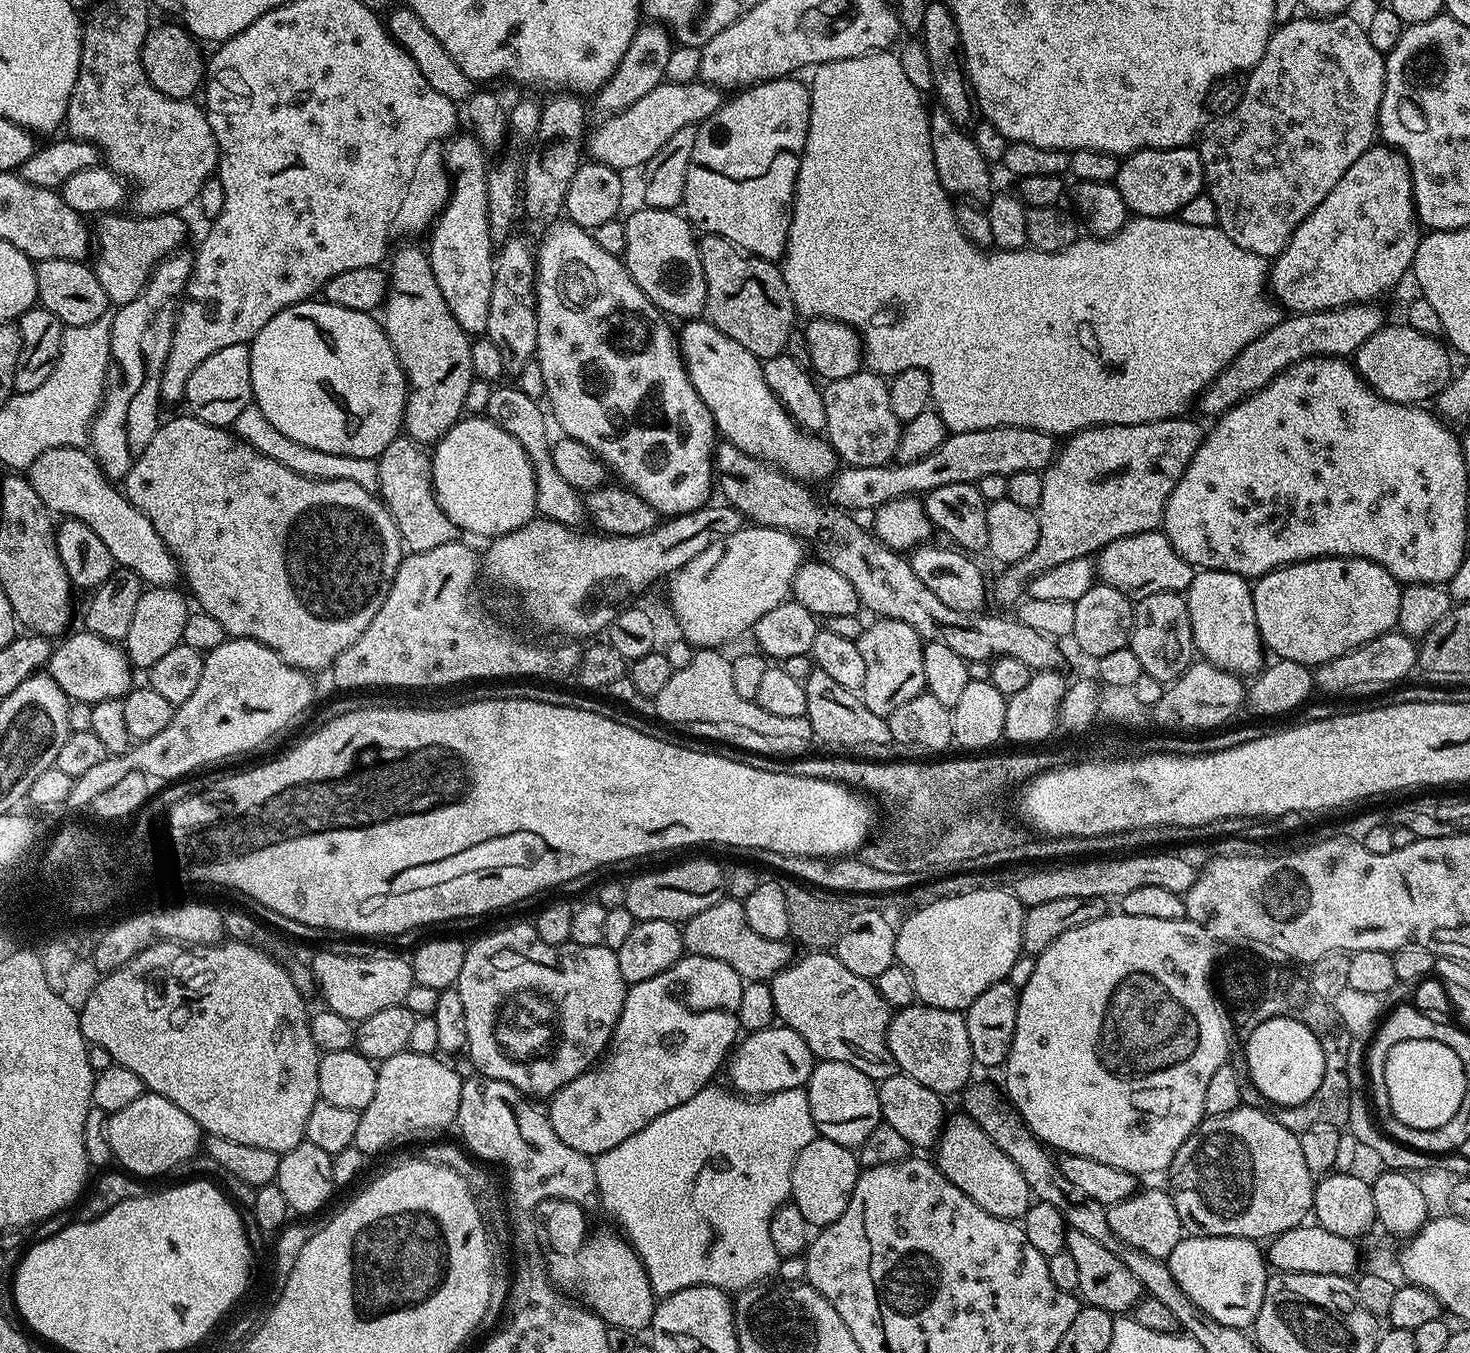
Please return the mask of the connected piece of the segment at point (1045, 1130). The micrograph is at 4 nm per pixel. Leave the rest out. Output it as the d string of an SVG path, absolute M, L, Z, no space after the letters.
M1106 914L1074 930L1066 930L1066 934L1054 938L1054 942L1050 942L1050 946L1046 946L1046 950L1035 957L1034 974L1030 974L1030 982L1026 982L1026 986L1019 989L1018 1026L1014 1026L1014 1042L1002 1065L1002 1088L1032 1135L1049 1149L1069 1156L1094 1158L1094 1162L1106 1162L1106 1166L1118 1166L1118 1170L1126 1170L1137 1178L1144 1178L1147 1172L1171 1169L1179 1148L1204 1120L1206 1086L1210 1086L1210 1078L1214 1072L1230 1060L1228 1020L1223 1016L1225 1005L1214 987L1214 976L1212 980L1212 967L1216 964L1218 944L1207 930L1187 918L1167 920L1115 915Z

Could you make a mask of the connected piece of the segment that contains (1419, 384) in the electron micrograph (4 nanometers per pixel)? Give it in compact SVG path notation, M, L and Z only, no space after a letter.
M1388 322L1370 338L1366 338L1366 342L1362 342L1360 349L1354 353L1354 367L1356 373L1382 398L1386 398L1395 404L1420 406L1439 396L1441 390L1448 385L1449 380L1454 375L1452 360L1448 357L1449 349L1443 343L1440 345L1440 343L1441 341L1437 337L1422 334L1422 330L1414 330L1407 322L1400 322L1400 324Z

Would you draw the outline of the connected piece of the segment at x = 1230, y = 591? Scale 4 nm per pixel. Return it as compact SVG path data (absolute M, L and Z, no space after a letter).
M1213 568L1197 571L1186 590L1186 599L1190 610L1192 643L1207 663L1227 668L1244 678L1259 673L1265 667L1266 649L1260 639L1258 618L1254 618L1252 584L1245 577Z

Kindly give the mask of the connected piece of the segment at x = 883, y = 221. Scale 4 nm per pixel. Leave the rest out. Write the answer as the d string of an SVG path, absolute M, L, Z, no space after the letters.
M885 50L885 51L883 51L883 52L870 52L870 53L868 53L868 55L866 55L866 56L859 56L859 57L858 57L858 58L846 58L846 59L845 59L845 60L835 60L835 61L834 61L834 62L826 62L826 63L825 63L825 64L817 64L817 65L815 65L815 68L814 68L814 71L813 71L813 72L812 72L812 73L811 73L811 75L812 75L812 74L813 74L813 76L812 76L812 80L811 80L811 79L810 79L810 91L811 91L811 93L812 93L812 105L811 105L811 106L810 106L810 122L809 122L809 123L808 123L808 133L807 133L807 134L806 134L806 146L805 146L805 147L804 147L804 153L802 153L802 154L801 154L801 156L800 156L800 169L799 169L799 170L798 170L798 174L797 174L797 175L796 175L796 192L795 192L795 193L793 193L793 195L792 195L792 210L791 210L791 213L792 213L792 217L791 217L791 218L790 218L790 222L789 222L789 223L788 223L788 237L787 237L787 238L786 238L786 244L785 244L785 246L784 246L784 254L783 254L783 257L782 257L782 271L783 271L783 273L784 273L784 281L785 281L785 282L786 282L786 290L790 290L790 298L791 298L791 299L792 299L792 304L793 304L793 305L794 305L794 307L796 307L796 310L797 310L797 313L799 313L799 315L800 315L800 316L801 316L801 317L804 317L804 318L823 318L823 319L825 319L825 320L837 320L837 321L838 321L838 322L842 322L842 323L843 323L843 324L848 324L848 325L850 325L850 326L851 326L851 327L852 327L852 328L854 328L854 329L856 329L856 331L857 331L857 332L859 332L859 334L860 334L860 343L861 343L861 344L863 344L863 345L864 345L864 358L863 358L863 363L864 363L864 364L865 364L865 365L867 365L867 367L868 367L868 368L869 368L869 369L872 369L872 370L875 370L875 371L876 371L876 372L877 372L877 373L879 373L879 375L881 375L881 376L883 376L883 377L885 377L885 378L891 378L891 377L893 377L893 376L895 376L895 374L896 374L896 373L897 373L897 372L902 372L902 371L904 371L904 370L906 370L906 369L907 369L907 368L917 368L917 369L918 369L918 370L922 370L922 371L924 371L924 372L925 372L925 374L926 374L926 375L928 375L928 376L929 376L929 380L930 380L930 390L931 390L931 403L930 403L930 404L931 404L931 407L932 407L932 408L933 408L933 409L934 409L934 410L935 410L935 411L936 411L936 413L937 413L937 414L939 414L939 416L940 416L940 417L941 417L941 418L942 418L942 422L943 422L943 423L944 423L944 426L945 426L945 429L947 429L947 431L948 431L948 432L949 432L949 433L953 433L953 432L965 432L965 431L966 431L966 430L990 430L990 429L991 429L991 428L1001 428L1001 426L1003 426L1003 424L1005 424L1005 425L1006 425L1006 426L1022 426L1022 427L1023 427L1023 428L1033 428L1033 429L1034 429L1034 430L1042 430L1042 431L1043 431L1043 432L1045 432L1045 433L1046 433L1046 434L1050 434L1050 435L1051 435L1051 436L1055 436L1055 437L1057 437L1057 438L1067 438L1067 437L1069 437L1069 436L1071 436L1071 435L1072 435L1072 433L1073 433L1073 432L1081 432L1081 430L1083 430L1083 428L1094 428L1094 427L1097 427L1097 426L1099 426L1099 425L1101 425L1101 424L1145 424L1145 423L1146 423L1146 422L1154 422L1154 421L1155 421L1155 420L1174 420L1174 419L1177 419L1177 418L1180 418L1180 417L1183 417L1183 416L1184 416L1184 415L1185 415L1185 413L1187 413L1187 412L1184 412L1184 411L1186 411L1186 410L1187 410L1187 408L1188 408L1188 407L1190 407L1190 406L1191 406L1191 404L1192 404L1192 407L1193 407L1193 405L1195 405L1195 404L1196 404L1196 403L1197 403L1197 400L1198 400L1198 397L1199 397L1199 395L1200 395L1200 393L1201 393L1201 392L1203 392L1203 391L1204 391L1204 389L1205 389L1205 388L1209 388L1209 386L1210 386L1210 385L1211 385L1211 384L1212 384L1212 383L1213 383L1213 382L1214 382L1214 378L1218 378L1218 374L1219 374L1219 373L1220 373L1220 372L1221 372L1221 370L1223 370L1223 368L1225 368L1225 367L1226 367L1226 366L1227 366L1227 364L1231 364L1231 363L1232 363L1232 361L1233 361L1233 360L1235 360L1235 358L1236 358L1236 355L1238 355L1238 353L1239 353L1239 352L1241 352L1241 351L1242 351L1242 350L1246 350L1246 346L1250 346L1250 342L1254 342L1254 341L1255 341L1255 340L1256 340L1256 339L1257 339L1257 338L1259 338L1259 337L1260 337L1260 336L1261 336L1261 335L1262 335L1262 334L1266 334L1266 333L1267 333L1267 332L1269 332L1269 331L1270 331L1270 329L1271 329L1271 328L1272 328L1272 327L1273 327L1273 326L1275 326L1275 324L1277 324L1277 322L1279 322L1279 321L1280 321L1280 320L1281 320L1281 319L1282 319L1282 308L1281 308L1281 305L1280 305L1280 304L1279 304L1279 303L1276 303L1276 302L1273 302L1273 301L1272 301L1272 300L1271 300L1271 299L1270 299L1270 296L1269 296L1269 293L1268 293L1268 291L1269 291L1269 288L1270 288L1270 264L1269 264L1269 261L1268 261L1268 260L1267 260L1267 259L1265 259L1265 257L1262 257L1262 256L1259 256L1259 255L1258 255L1258 254L1254 254L1254 253L1253 253L1253 252L1247 252L1247 251L1246 251L1246 250L1242 250L1242 246L1238 246L1238 242L1230 242L1230 238L1226 238L1226 234L1225 234L1225 233L1224 233L1224 232L1223 232L1223 231L1222 231L1222 229L1220 229L1220 227L1218 227L1218 226L1217 226L1217 227L1214 227L1214 228L1207 228L1207 227L1206 227L1206 226L1186 226L1186 222L1182 222L1182 221L1181 221L1181 220L1180 220L1180 219L1179 219L1179 218L1165 218L1165 217L1163 217L1163 216L1136 216L1136 217L1135 217L1135 218L1132 218L1132 219L1129 219L1129 221L1128 221L1128 223L1126 223L1126 224L1124 224L1124 225L1123 225L1123 226L1122 226L1122 227L1120 227L1120 228L1119 228L1119 230L1117 230L1117 232L1115 232L1115 234L1114 234L1114 235L1112 235L1112 236L1106 236L1106 237L1103 237L1103 238L1087 238L1087 239L1088 239L1088 240L1084 240L1084 239L1085 239L1085 238L1078 238L1078 239L1076 239L1076 240L1075 240L1075 241L1074 241L1074 243L1072 243L1072 245L1071 245L1071 246L1070 246L1070 247L1069 247L1069 248L1067 248L1067 249L1066 249L1066 250L1062 250L1062 251L1061 251L1061 252L1038 252L1038 251L1035 251L1035 250L1033 250L1033 249L1032 249L1032 248L1031 248L1031 247L1028 247L1028 246L1025 246L1025 247L1023 247L1023 248L1019 248L1019 249L1018 249L1018 250L1014 250L1014 251L1013 251L1013 252L1005 252L1005 251L1003 251L1003 250L982 250L982 249L981 249L981 248L979 248L979 247L978 247L978 245L976 245L976 244L975 244L975 243L974 243L974 242L970 242L970 241L969 241L969 240L968 240L968 239L967 239L967 238L966 238L966 234L962 234L962 230L958 230L958 222L957 222L957 221L956 221L956 210L955 210L955 207L954 207L954 200L953 200L953 197L951 197L951 196L949 196L949 195L948 195L948 191L946 191L946 190L945 190L945 189L944 189L944 187L943 187L943 186L942 186L942 184L941 184L941 183L940 183L940 182L938 182L938 174L937 174L937 173L936 173L936 171L935 171L935 170L934 170L934 154L933 154L933 153L932 153L932 147L931 147L931 146L930 146L930 126L929 126L929 125L928 125L928 117L929 117L929 115L930 115L930 112L929 112L929 109L927 109L927 110L926 110L926 109L924 109L924 100L923 100L923 98L922 98L922 97L920 97L920 92L919 92L919 90L918 90L918 89L916 89L916 84L915 84L915 82L914 82L914 81L912 81L912 80L911 80L911 78L910 78L910 77L908 77L908 72L907 72L907 70L906 70L906 69L904 69L904 64L903 64L903 62L902 62L902 61L900 61L900 60L899 60L899 58L898 58L898 57L896 57L896 56L895 56L895 54L894 54L894 53L895 53L895 51L892 51L892 50Z

